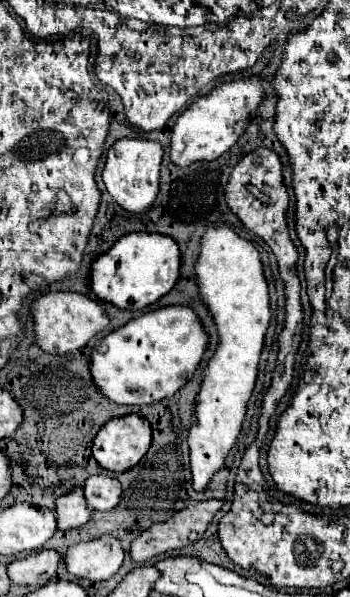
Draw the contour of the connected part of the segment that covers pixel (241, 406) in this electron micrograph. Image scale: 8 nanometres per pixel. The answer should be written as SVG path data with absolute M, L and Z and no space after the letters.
M214 227L202 235L200 255L194 263L194 281L202 303L216 323L220 339L214 355L206 363L202 385L196 395L198 423L188 429L192 487L204 491L210 477L224 465L224 459L242 429L246 403L258 375L264 335L270 325L270 301L256 247L228 227Z

